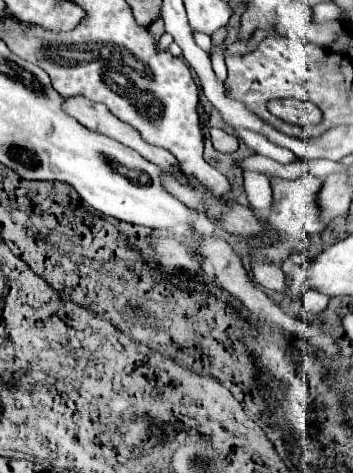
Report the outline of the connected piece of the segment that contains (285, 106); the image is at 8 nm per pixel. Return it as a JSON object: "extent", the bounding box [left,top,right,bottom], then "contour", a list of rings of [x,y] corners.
{"extent":[268,99,322,125],"contour":[[[276,99],[268,103],[270,113],[274,113],[276,117],[294,123],[294,125],[304,125],[304,123],[320,123],[322,113],[316,105],[306,103],[306,101],[298,101],[298,99]]]}

